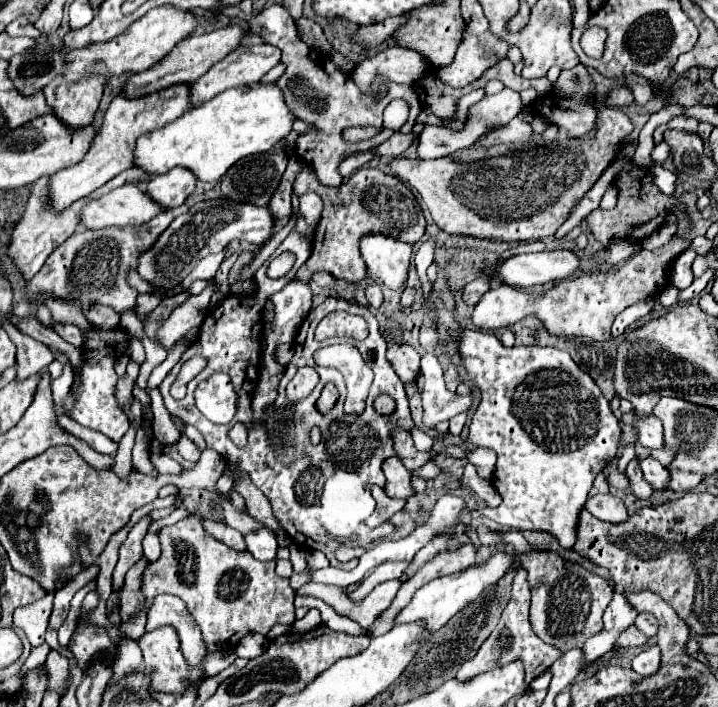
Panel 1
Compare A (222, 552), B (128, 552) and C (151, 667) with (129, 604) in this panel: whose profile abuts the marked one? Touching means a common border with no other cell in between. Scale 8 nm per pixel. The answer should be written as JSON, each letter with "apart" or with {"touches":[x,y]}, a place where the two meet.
{"A":{"touches":[142,595]},"B":{"touches":[126,573]},"C":"apart"}

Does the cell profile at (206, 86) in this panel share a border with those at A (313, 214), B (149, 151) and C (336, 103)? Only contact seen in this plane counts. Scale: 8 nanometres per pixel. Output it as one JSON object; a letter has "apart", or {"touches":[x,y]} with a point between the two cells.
{"A":"apart","B":{"touches":[227,89]},"C":{"touches":[278,48]}}

